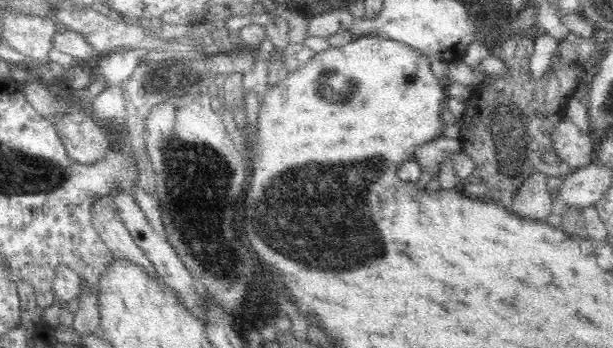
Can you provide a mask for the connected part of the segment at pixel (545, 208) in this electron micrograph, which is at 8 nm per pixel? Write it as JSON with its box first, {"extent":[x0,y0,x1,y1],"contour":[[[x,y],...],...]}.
{"extent":[513,173,555,222],"contour":[[[545,173],[530,174],[513,198],[513,210],[523,218],[546,222],[555,207],[552,190],[547,188]]]}

